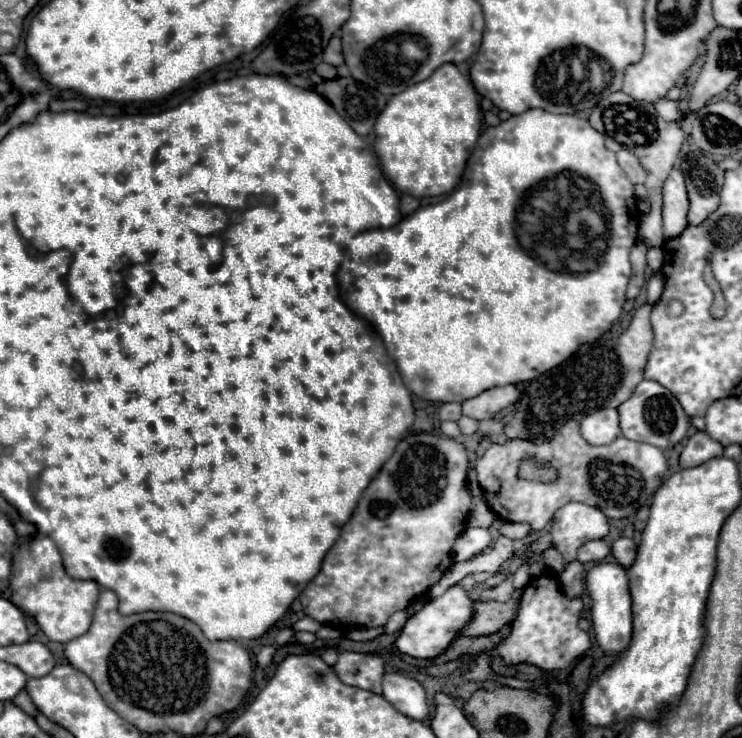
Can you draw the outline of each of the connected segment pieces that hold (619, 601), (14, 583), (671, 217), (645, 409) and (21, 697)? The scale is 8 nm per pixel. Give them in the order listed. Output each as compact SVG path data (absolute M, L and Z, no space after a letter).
M600 561L586 573L586 587L592 601L592 625L596 641L606 653L614 657L620 651L624 651L632 639L632 611L630 611L632 599L628 589L628 573L618 563Z
M36 535L20 539L12 551L10 591L12 603L26 615L34 617L50 641L68 643L72 637L80 637L80 633L88 631L100 587L96 581L78 581L68 577L56 543L46 535Z
M672 169L664 187L662 187L662 223L664 223L664 237L678 237L684 227L688 225L688 195L684 185L684 175L678 169Z
M640 381L632 397L618 407L618 415L620 415L620 429L624 437L632 441L650 443L660 449L674 447L678 441L686 437L690 427L690 419L680 407L680 403L676 401L676 397L656 381Z
M22 689L22 691L20 691L12 701L14 701L20 709L24 709L28 715L32 715L32 717L38 713L38 711L36 711L36 707L32 705L32 699L30 699L30 697L28 697L28 693L26 693L26 689Z

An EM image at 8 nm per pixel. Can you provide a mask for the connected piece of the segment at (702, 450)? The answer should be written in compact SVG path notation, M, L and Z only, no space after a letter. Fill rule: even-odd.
M698 431L688 439L678 461L680 461L680 467L686 469L686 467L702 465L704 461L710 461L720 455L722 455L722 445L714 439L710 439L704 431Z

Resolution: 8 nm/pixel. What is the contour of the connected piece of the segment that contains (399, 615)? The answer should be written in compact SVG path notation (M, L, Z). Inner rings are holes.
M396 611L396 613L388 619L388 623L384 625L384 633L396 633L396 631L400 631L400 629L404 627L406 619L408 619L408 613L406 613L406 611Z

